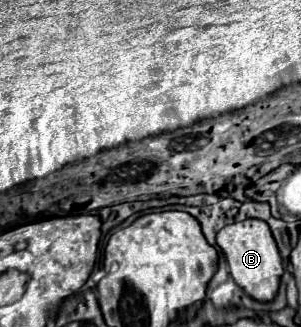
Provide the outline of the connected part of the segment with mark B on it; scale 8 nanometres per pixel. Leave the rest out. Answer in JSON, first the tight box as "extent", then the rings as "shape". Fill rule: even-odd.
{"extent":[217,218,283,302],"shape":[[[247,218],[243,222],[233,222],[217,232],[217,244],[223,250],[231,276],[251,298],[259,302],[269,302],[275,298],[279,280],[283,274],[283,262],[275,244],[275,238],[267,226],[267,222],[257,218]]]}

